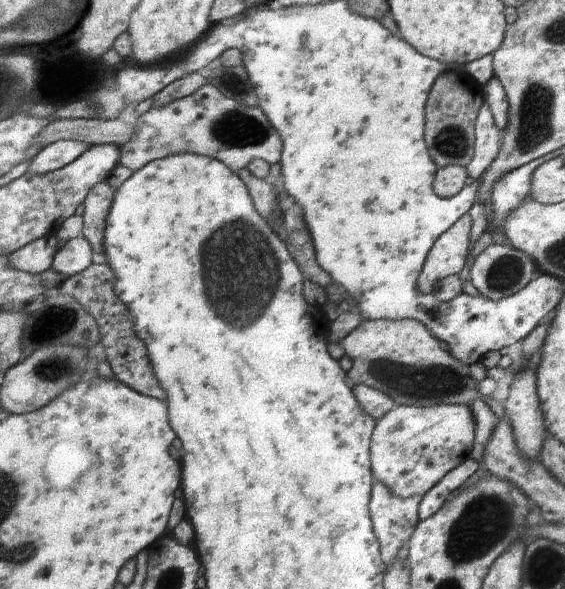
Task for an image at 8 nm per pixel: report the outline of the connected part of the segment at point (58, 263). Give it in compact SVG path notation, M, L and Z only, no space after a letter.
M83 235L62 243L52 260L52 271L62 273L66 277L84 271L92 264L92 246Z

